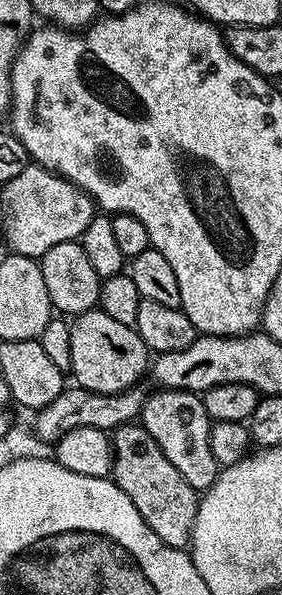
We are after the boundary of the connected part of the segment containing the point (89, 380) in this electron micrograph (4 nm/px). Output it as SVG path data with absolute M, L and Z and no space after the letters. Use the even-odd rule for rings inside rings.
M101 310L86 312L70 324L72 334L72 362L69 371L74 372L77 387L90 392L119 392L133 388L148 368L148 349L137 328L108 318Z

